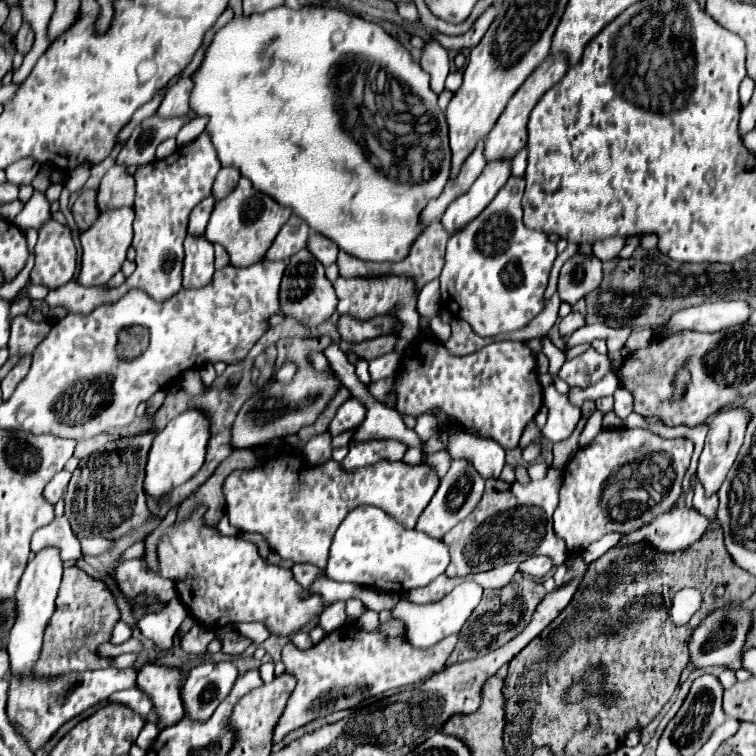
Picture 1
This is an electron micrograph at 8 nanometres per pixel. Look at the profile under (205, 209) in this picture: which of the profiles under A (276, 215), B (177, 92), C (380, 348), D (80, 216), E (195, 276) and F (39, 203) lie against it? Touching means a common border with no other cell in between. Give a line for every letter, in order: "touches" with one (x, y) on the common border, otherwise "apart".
A: touches (209, 217)
B: apart
C: apart
D: apart
E: touches (195, 236)
F: apart

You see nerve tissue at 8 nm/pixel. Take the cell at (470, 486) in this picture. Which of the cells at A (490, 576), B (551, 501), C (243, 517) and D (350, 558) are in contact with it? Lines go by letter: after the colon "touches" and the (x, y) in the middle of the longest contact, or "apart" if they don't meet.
A: apart
B: touches (469, 513)
C: touches (428, 503)
D: touches (427, 534)

